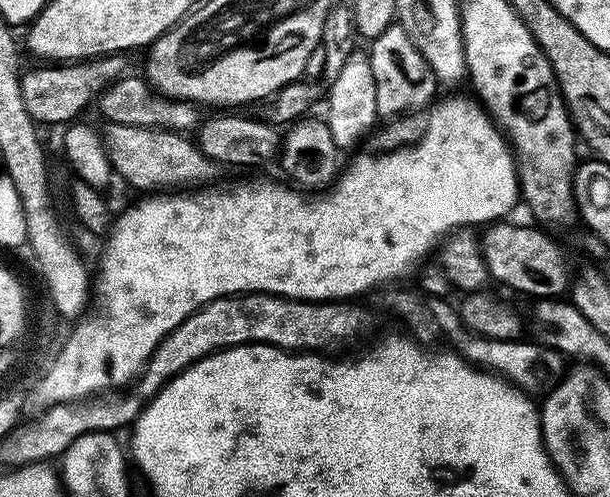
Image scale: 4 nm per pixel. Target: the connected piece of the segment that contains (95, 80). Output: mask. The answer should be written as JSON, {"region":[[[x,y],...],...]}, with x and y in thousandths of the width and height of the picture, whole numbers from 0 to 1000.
{"region":[[[157,115],[148,123],[123,123],[115,131],[57,131],[52,143],[39,141],[33,149],[34,195],[48,235],[59,249],[115,249],[131,237],[130,223],[157,205],[159,193],[184,163],[203,149],[205,137],[195,115]]]}

